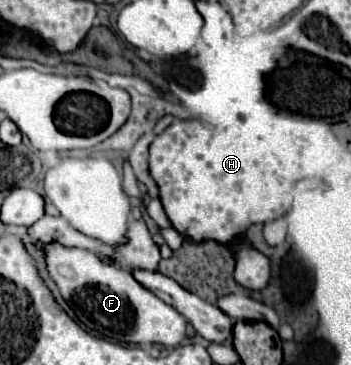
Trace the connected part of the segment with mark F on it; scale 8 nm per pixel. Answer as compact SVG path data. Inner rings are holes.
M57 242L45 246L47 268L61 296L75 310L79 322L95 336L121 344L163 344L177 346L185 338L187 320L153 292L143 288L131 272L101 262L95 252L81 248L65 248Z

